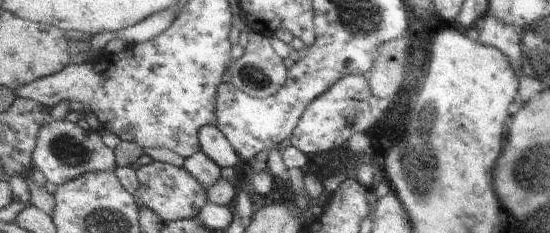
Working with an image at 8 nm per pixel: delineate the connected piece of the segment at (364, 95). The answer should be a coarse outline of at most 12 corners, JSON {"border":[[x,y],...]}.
{"border":[[368,77],[308,105],[291,145],[326,153],[376,123]]}

